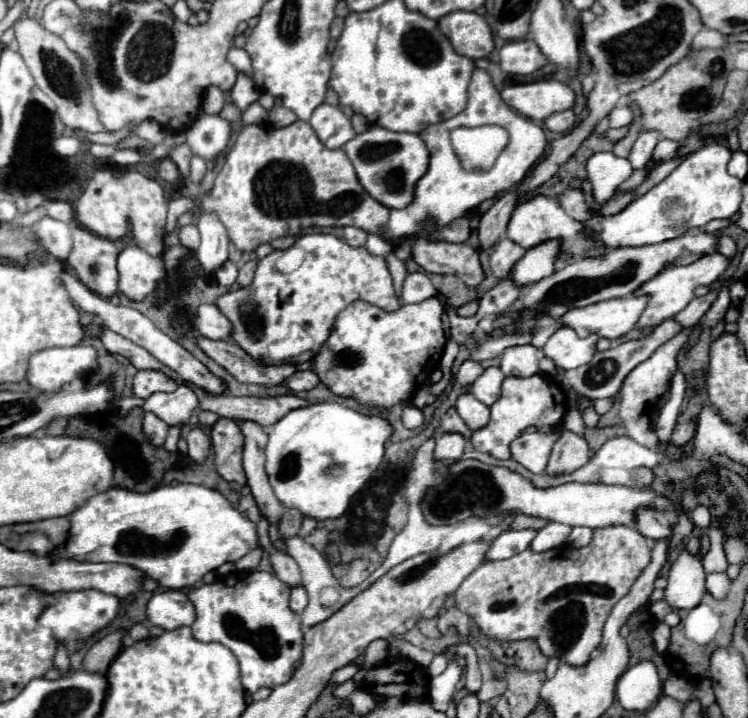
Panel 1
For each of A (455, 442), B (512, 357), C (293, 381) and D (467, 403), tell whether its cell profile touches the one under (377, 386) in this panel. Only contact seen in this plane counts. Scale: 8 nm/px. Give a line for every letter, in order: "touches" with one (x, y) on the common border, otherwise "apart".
A: apart
B: apart
C: touches (315, 374)
D: apart

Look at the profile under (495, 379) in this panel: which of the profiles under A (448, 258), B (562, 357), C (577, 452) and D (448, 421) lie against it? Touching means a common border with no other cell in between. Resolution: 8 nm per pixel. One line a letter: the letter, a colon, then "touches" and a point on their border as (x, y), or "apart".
A: apart
B: apart
C: apart
D: apart

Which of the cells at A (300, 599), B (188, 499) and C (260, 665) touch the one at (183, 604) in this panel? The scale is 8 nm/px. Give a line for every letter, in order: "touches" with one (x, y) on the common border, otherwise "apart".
A: apart
B: touches (174, 589)
C: touches (193, 606)

